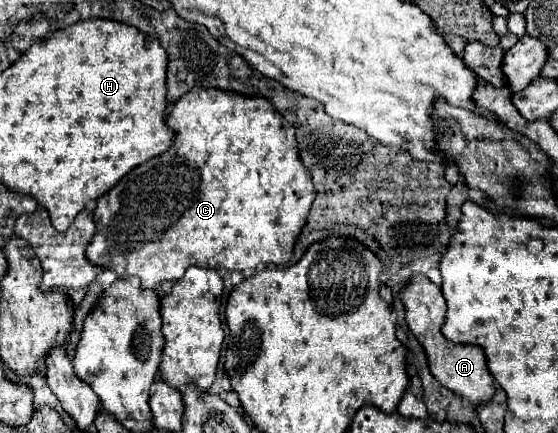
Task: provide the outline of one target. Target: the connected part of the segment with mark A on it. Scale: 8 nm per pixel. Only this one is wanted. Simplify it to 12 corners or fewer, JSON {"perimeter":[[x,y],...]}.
{"perimeter":[[417,273],[399,297],[433,377],[471,405],[493,393],[477,345],[443,337],[441,289]]}

